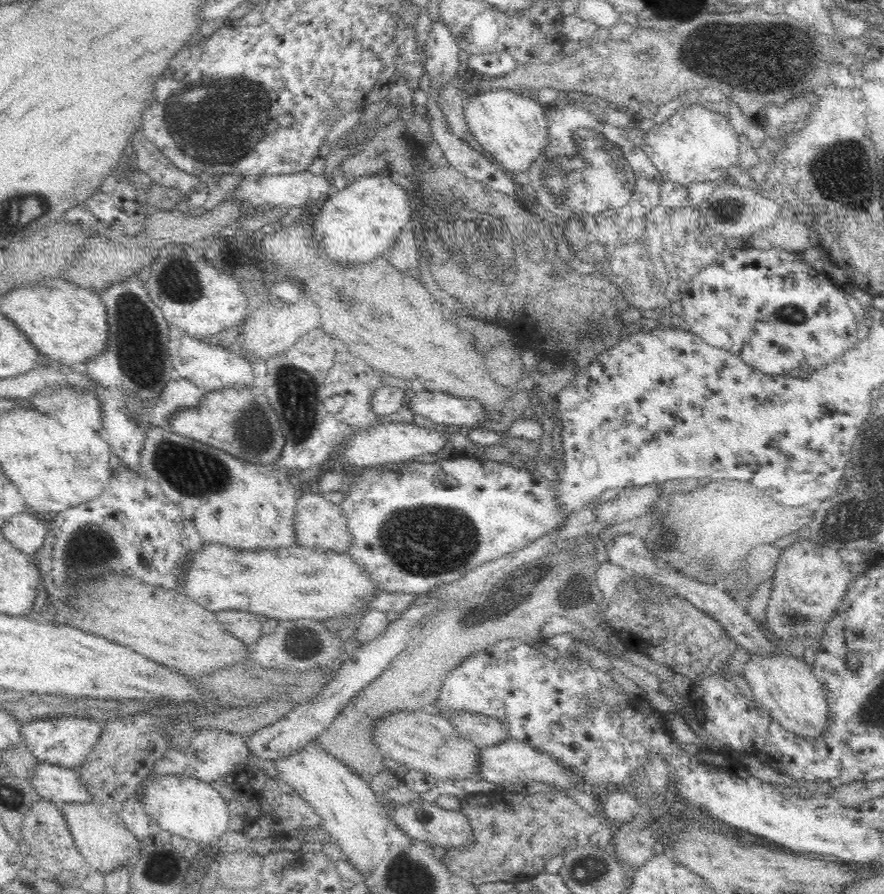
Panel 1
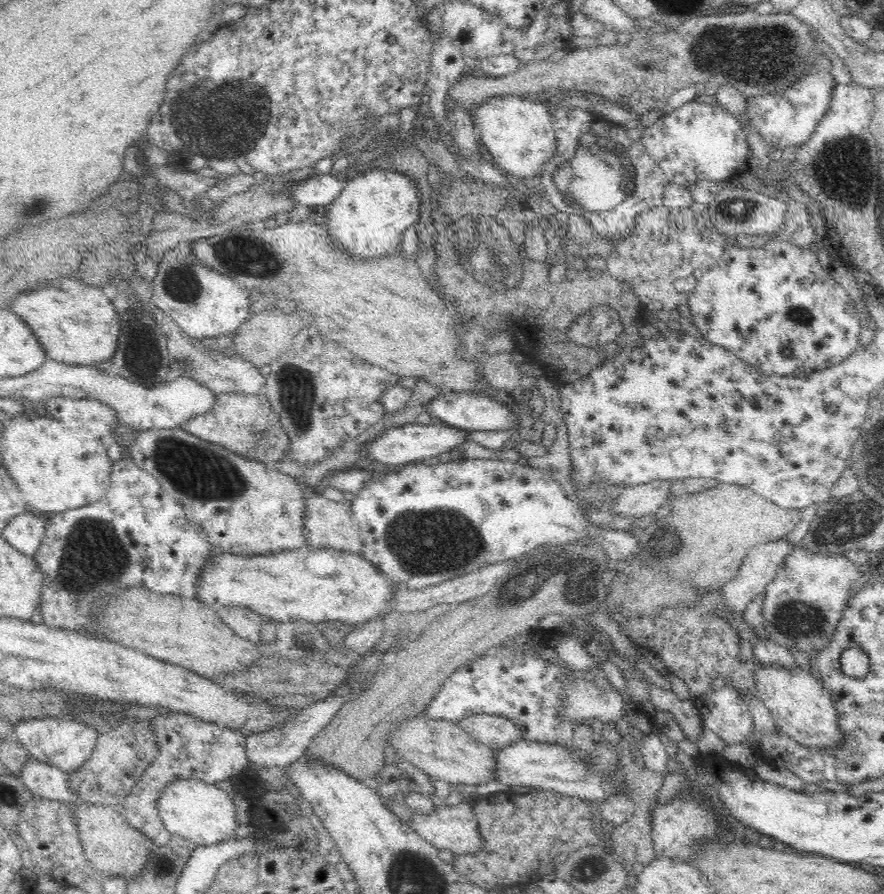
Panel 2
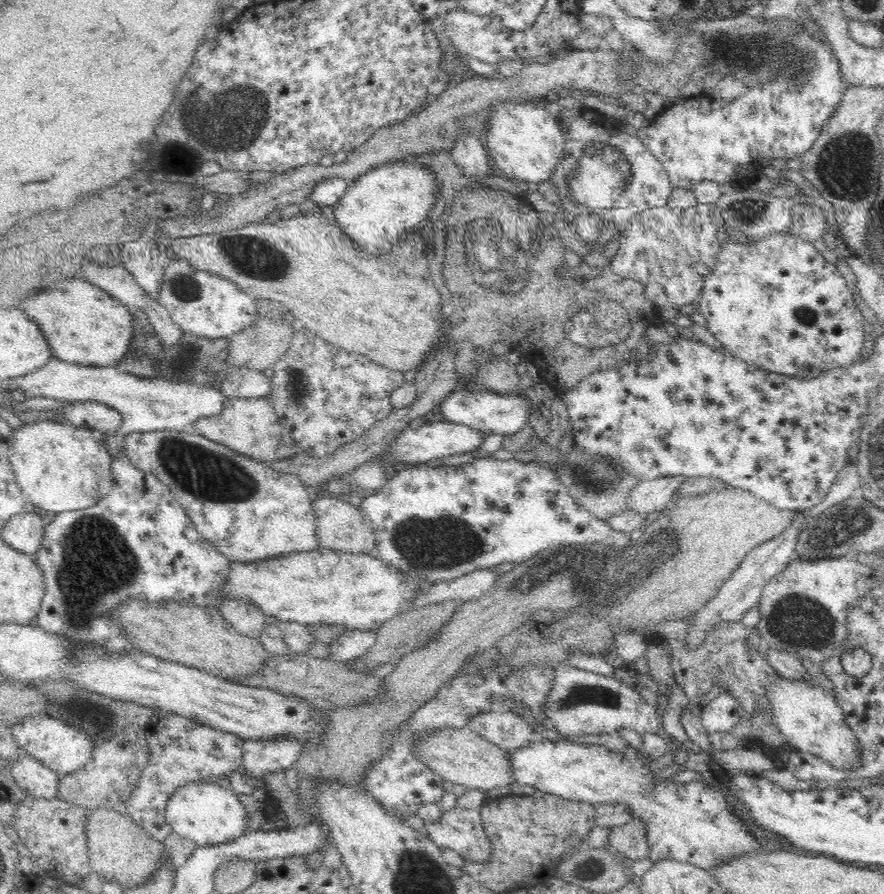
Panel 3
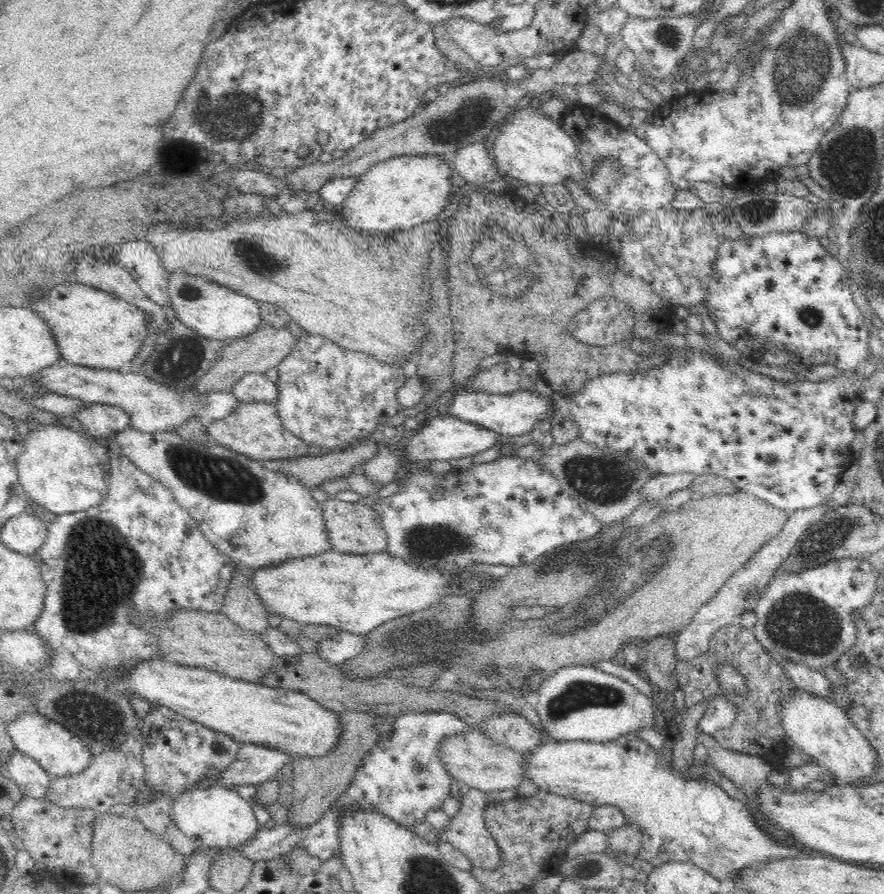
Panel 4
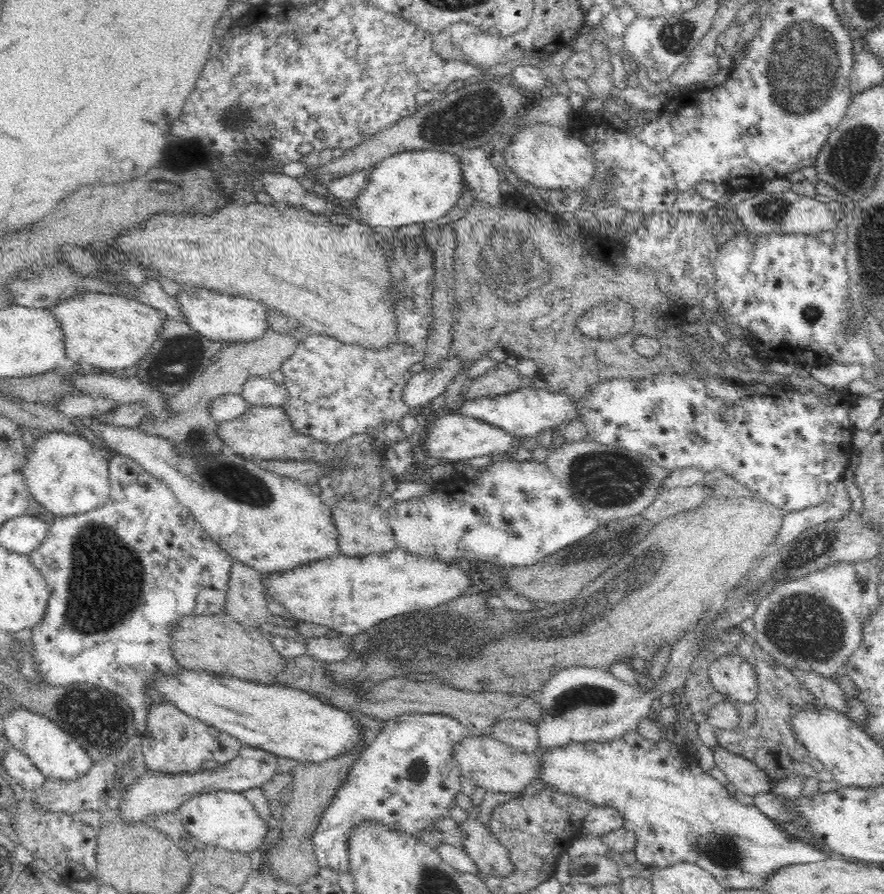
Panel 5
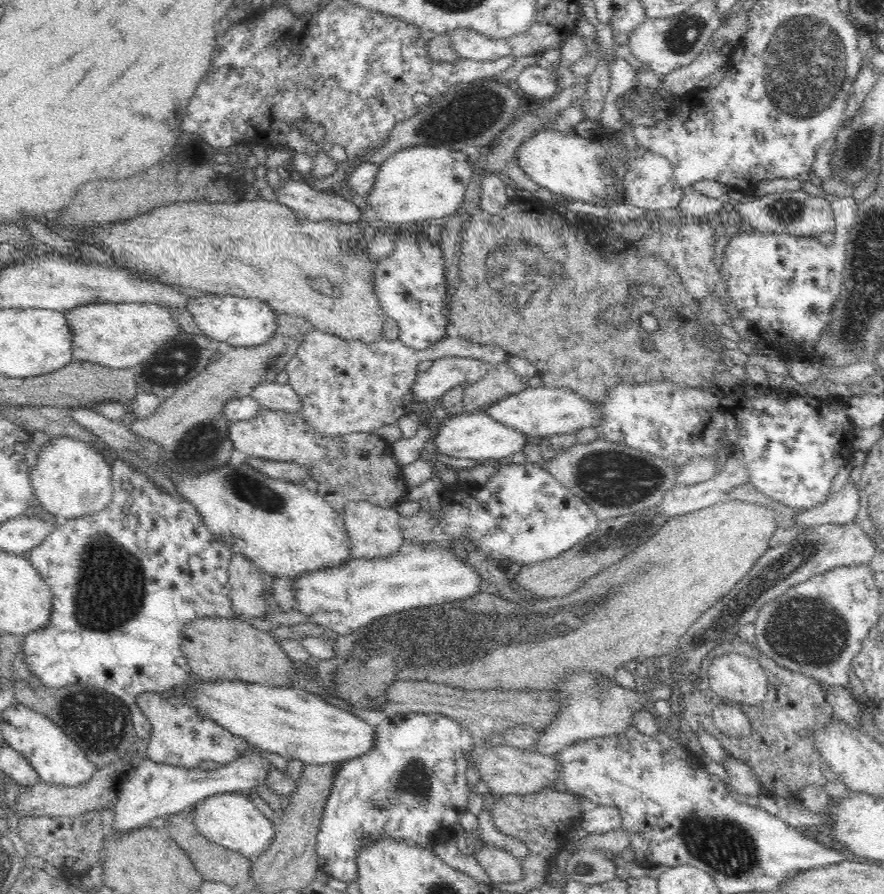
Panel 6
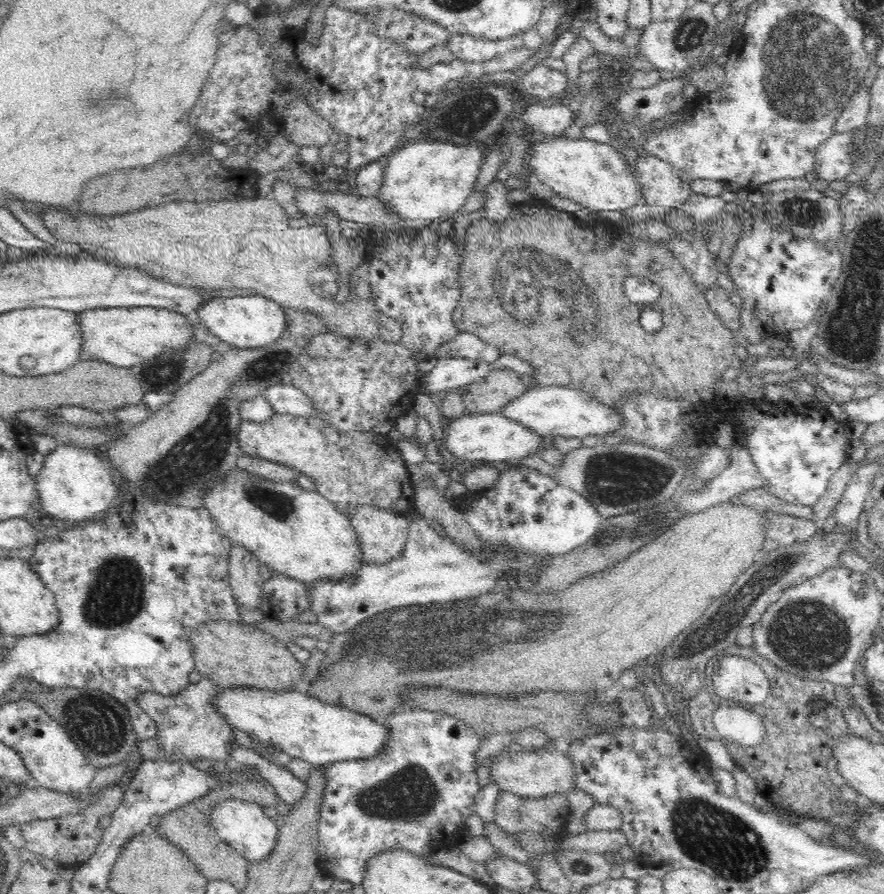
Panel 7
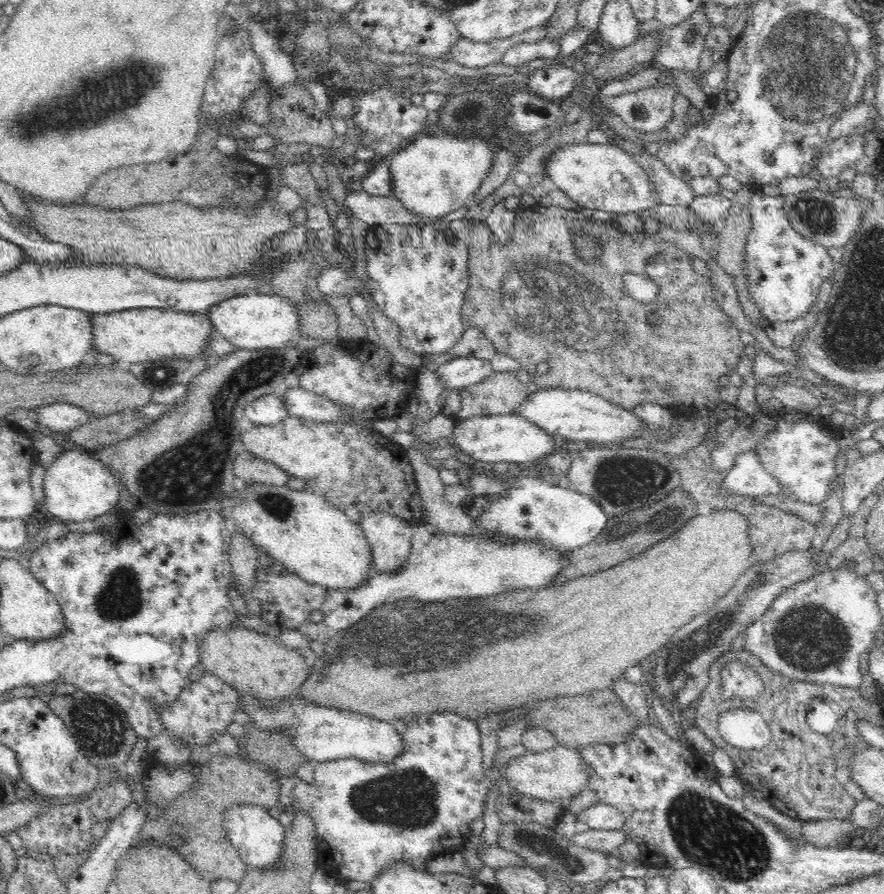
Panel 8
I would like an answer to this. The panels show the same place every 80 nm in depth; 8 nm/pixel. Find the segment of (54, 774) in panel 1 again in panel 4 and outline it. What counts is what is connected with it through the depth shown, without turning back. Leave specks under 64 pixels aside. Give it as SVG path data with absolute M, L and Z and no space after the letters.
M16 752L5 756L5 774L9 776L23 792L36 799L44 799L52 777L36 760L23 753Z

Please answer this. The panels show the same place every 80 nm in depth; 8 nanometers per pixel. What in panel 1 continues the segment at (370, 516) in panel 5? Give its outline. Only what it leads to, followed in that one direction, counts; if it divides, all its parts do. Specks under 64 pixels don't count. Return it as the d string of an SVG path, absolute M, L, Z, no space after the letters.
M303 488L295 506L293 522L295 544L300 547L320 548L344 553L348 550L353 536L349 533L346 519L338 504L326 500L323 495L316 494L309 488Z

